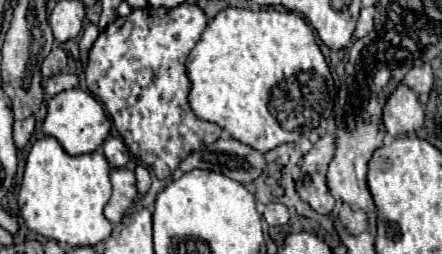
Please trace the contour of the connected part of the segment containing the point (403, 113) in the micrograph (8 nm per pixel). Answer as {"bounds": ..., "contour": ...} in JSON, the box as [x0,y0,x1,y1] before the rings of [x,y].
{"bounds":[384,83,424,139],"contour":[[[404,83],[392,93],[384,107],[384,125],[388,135],[394,139],[418,131],[424,125],[424,109],[418,95]]]}

